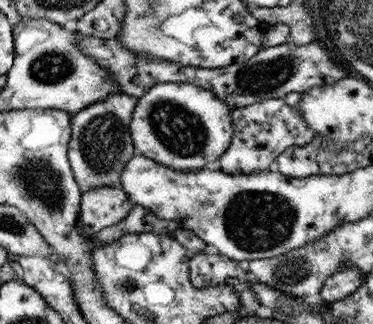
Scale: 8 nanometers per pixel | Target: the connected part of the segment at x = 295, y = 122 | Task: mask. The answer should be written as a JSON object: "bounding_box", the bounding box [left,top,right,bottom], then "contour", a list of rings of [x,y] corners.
{"bounding_box":[218,98,313,175],"contour":[[[268,98],[232,109],[230,117],[232,139],[228,149],[218,158],[219,170],[230,175],[269,169],[281,151],[290,146],[306,145],[313,138],[302,116],[294,111],[294,107],[285,104],[283,98]]]}

